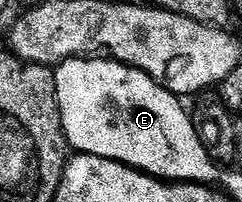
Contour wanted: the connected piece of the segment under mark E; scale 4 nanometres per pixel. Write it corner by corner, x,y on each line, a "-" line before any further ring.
105,55
68,57
56,66
57,102
65,140
70,150
90,153
121,161
133,169
139,169
151,177
170,183
217,183
221,177
218,162
207,155
203,143
193,126
190,110
184,109
182,98
164,89
158,81
122,61
115,61

